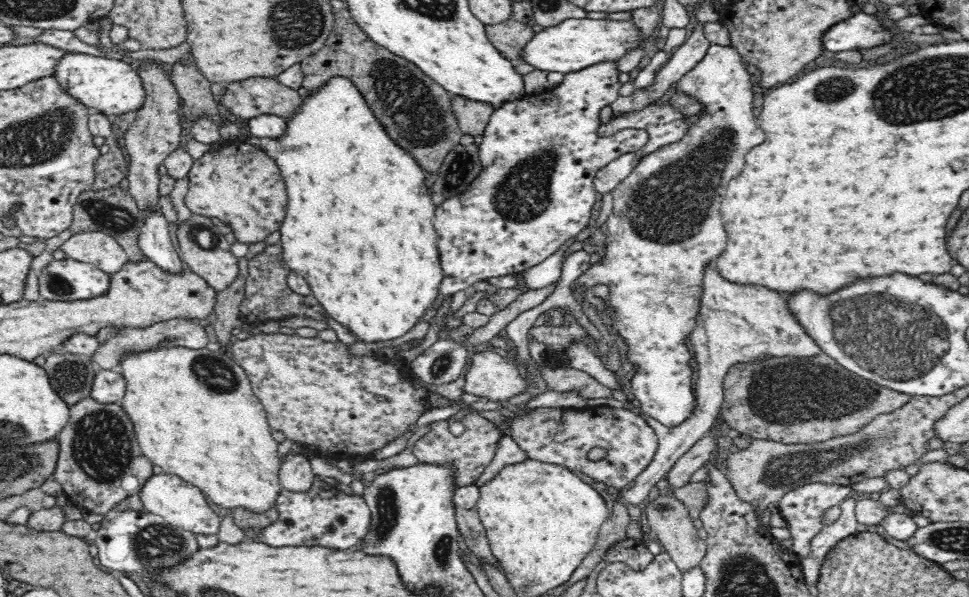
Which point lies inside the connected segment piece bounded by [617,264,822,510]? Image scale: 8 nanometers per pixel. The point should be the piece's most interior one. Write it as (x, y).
(734, 323)

